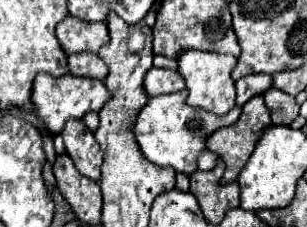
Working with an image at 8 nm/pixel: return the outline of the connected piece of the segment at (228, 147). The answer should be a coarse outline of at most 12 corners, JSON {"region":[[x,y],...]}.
{"region":[[264,98],[242,106],[232,126],[206,146],[226,164],[222,184],[236,180],[270,124]]}

